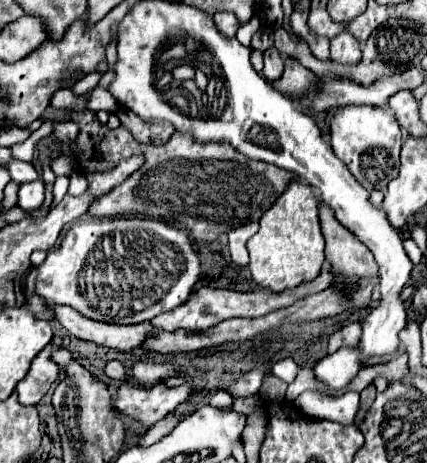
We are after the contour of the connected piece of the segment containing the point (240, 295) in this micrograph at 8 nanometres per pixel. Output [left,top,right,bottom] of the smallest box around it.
[152,266,334,332]

